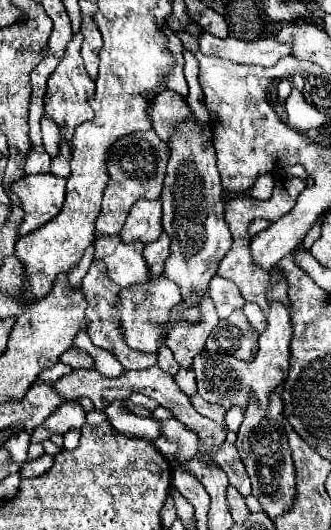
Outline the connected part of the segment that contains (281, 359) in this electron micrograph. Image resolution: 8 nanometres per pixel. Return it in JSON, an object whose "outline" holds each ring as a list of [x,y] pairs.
{"outline":[[[270,302],[268,312],[268,326],[260,334],[260,350],[254,356],[254,360],[244,362],[228,354],[218,352],[202,352],[194,360],[194,372],[198,380],[198,394],[204,400],[214,400],[222,406],[241,406],[246,409],[248,405],[248,393],[254,394],[254,398],[260,404],[268,404],[270,394],[284,384],[288,374],[288,360],[290,360],[290,340],[292,340],[292,322],[288,308],[280,302]]]}

